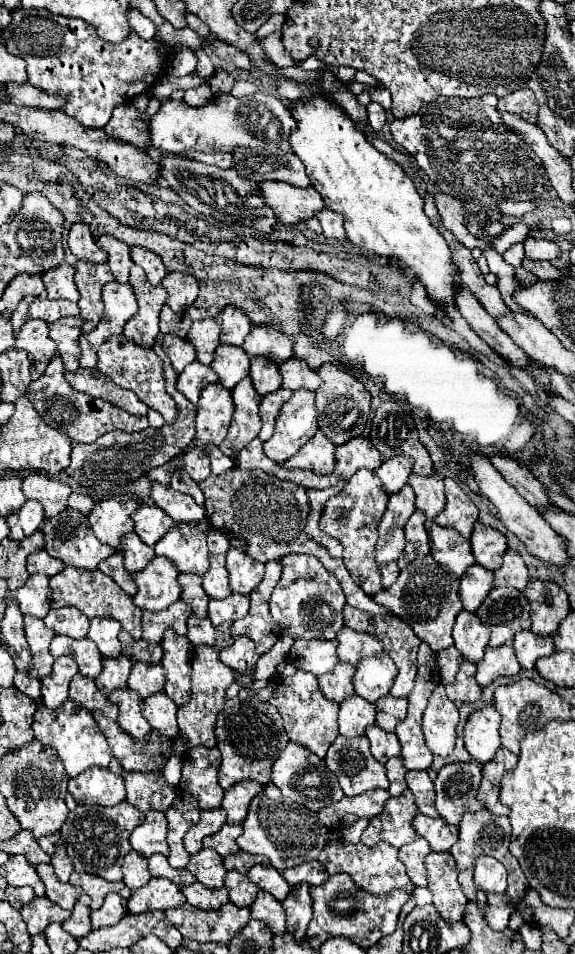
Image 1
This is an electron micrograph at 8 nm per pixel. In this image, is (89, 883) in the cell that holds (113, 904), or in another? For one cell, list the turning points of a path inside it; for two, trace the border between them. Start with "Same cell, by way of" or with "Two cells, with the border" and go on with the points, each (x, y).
Two cells, with the border (91, 910), (100, 909), (100, 907), (103, 905), (104, 899), (110, 893), (119, 893)

